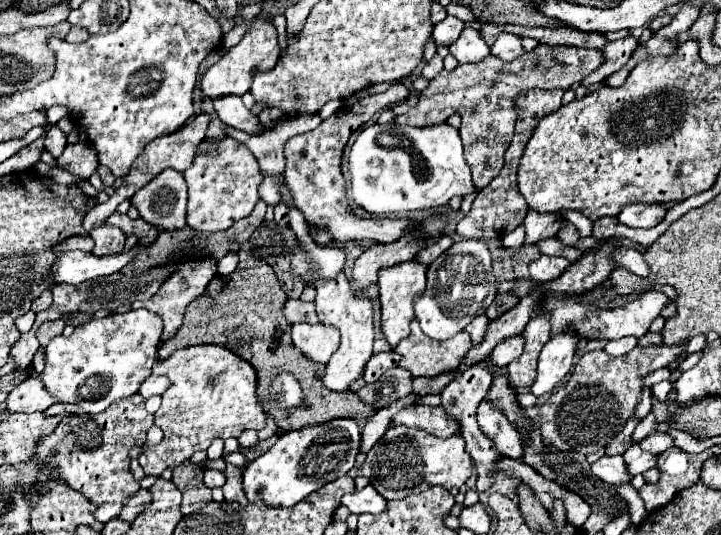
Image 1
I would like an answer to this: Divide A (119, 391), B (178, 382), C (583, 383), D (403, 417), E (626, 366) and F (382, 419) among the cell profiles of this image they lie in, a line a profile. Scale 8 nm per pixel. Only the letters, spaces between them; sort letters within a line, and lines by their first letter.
A
B
C E
D
F

